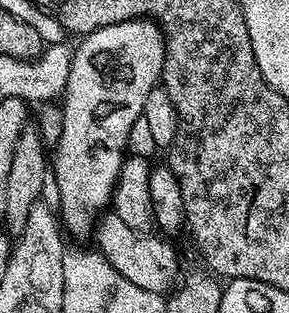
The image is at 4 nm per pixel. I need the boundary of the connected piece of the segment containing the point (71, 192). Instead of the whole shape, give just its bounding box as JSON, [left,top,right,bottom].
[51,18,165,234]

